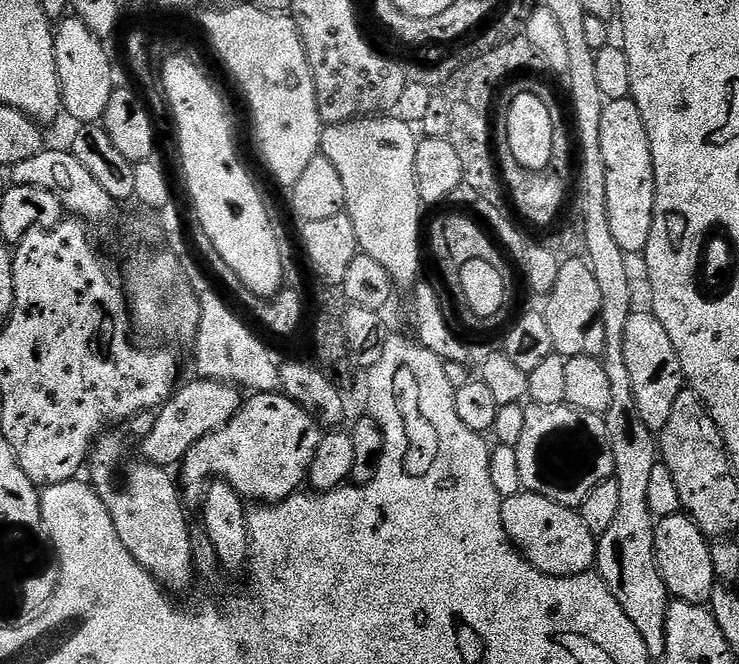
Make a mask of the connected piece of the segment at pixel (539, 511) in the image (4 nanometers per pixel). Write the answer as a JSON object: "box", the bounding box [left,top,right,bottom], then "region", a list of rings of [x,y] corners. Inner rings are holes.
{"box":[502,490,598,578],"region":[[[521,490],[513,496],[503,497],[503,502],[502,522],[506,526],[506,534],[512,539],[516,549],[523,552],[535,568],[542,570],[548,576],[557,578],[579,578],[582,573],[593,571],[598,540],[588,529],[586,522],[582,522],[577,509],[567,508],[542,494],[527,490]]]}

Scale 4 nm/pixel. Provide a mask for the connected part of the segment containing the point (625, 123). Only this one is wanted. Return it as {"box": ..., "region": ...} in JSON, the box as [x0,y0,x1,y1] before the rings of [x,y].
{"box":[600,98,656,254],"region":[[[631,98],[605,103],[600,123],[600,157],[604,163],[610,234],[614,234],[614,242],[625,254],[643,253],[645,246],[652,243],[650,226],[654,222],[656,187],[650,138],[642,114],[638,114],[638,106]]]}

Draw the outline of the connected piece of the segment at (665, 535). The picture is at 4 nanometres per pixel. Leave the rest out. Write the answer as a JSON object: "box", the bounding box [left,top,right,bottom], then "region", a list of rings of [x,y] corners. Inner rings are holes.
{"box":[654,514,718,605],"region":[[[687,514],[671,516],[659,521],[654,534],[656,565],[662,574],[672,600],[681,600],[691,604],[707,605],[710,590],[718,583],[714,574],[714,562],[710,562],[710,540]]]}

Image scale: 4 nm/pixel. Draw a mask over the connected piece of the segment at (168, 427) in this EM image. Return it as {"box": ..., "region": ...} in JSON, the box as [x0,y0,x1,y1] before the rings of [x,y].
{"box":[139,378,242,468],"region":[[[199,378],[184,385],[173,393],[168,401],[161,405],[155,418],[154,431],[141,439],[139,455],[148,463],[163,468],[179,465],[194,442],[206,434],[220,429],[234,416],[242,403],[241,391],[235,385],[220,383],[217,380]]]}

